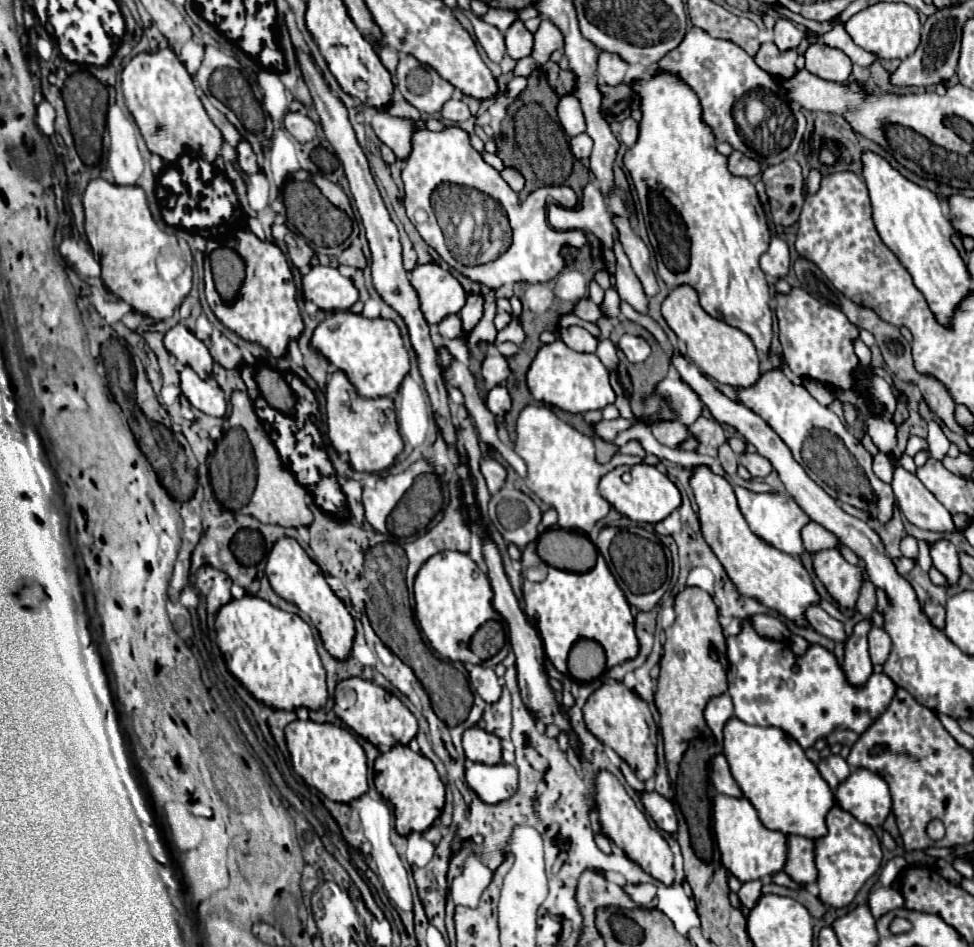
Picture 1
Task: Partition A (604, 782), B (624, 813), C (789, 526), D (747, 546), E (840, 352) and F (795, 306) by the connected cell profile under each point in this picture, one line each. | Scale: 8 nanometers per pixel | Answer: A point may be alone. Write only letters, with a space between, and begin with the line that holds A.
A B
C
D
E F

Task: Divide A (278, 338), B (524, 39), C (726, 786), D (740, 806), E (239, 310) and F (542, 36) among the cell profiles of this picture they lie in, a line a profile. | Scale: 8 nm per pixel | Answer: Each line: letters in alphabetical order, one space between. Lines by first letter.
A E
B
C
D
F

